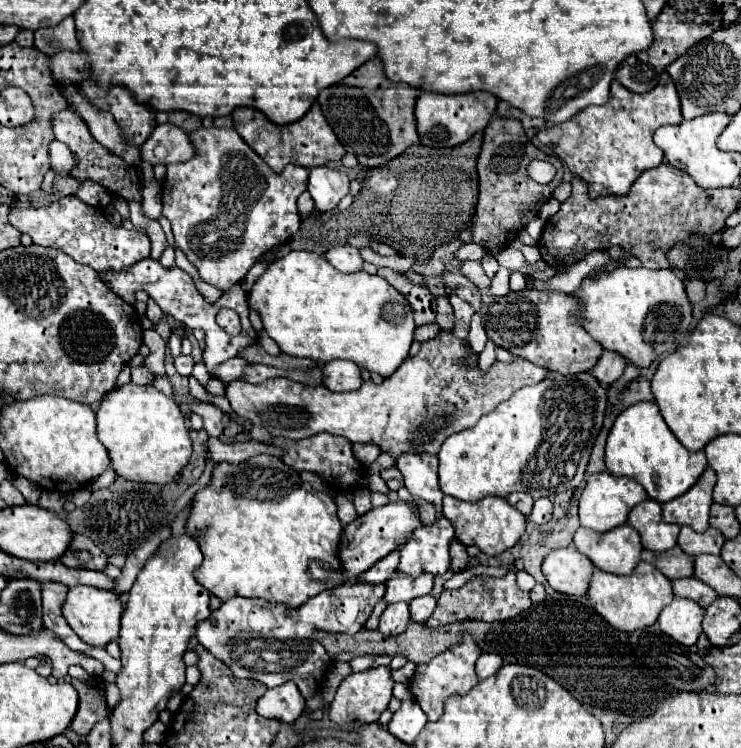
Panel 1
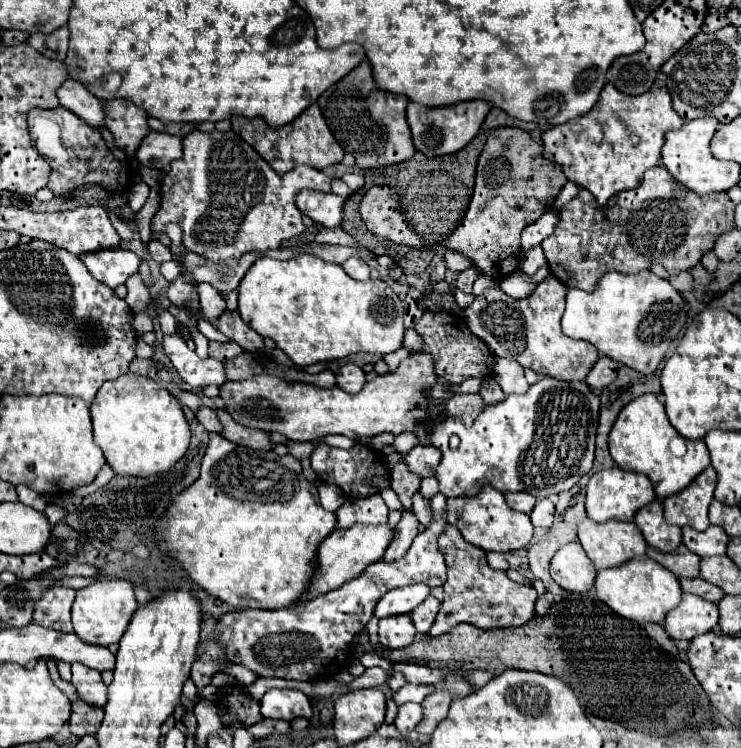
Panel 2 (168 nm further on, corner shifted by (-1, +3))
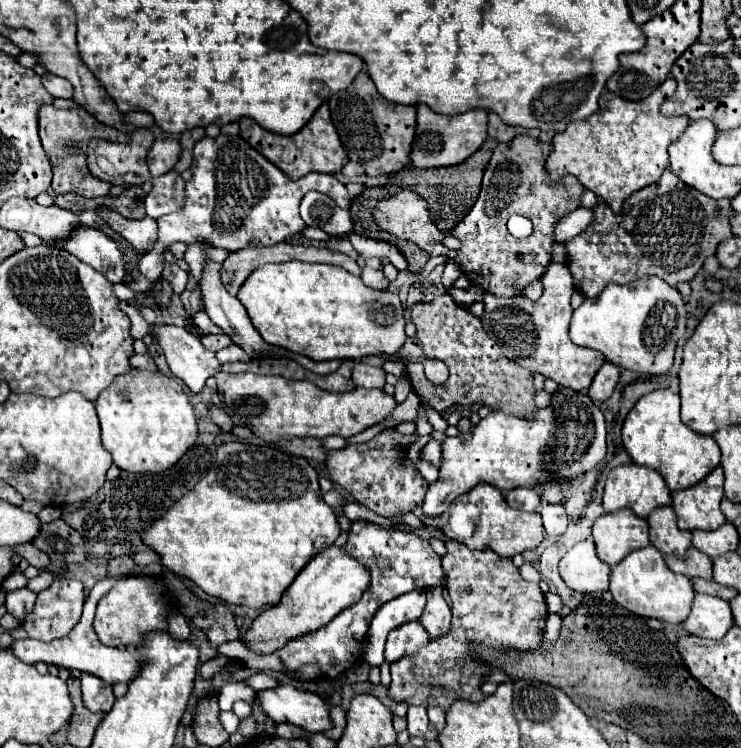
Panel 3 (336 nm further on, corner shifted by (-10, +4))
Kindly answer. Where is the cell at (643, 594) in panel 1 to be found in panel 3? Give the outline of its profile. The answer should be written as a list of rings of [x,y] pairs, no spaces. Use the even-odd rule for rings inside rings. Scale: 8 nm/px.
[[[646,546],[642,550],[630,552],[620,564],[612,568],[610,592],[614,600],[632,614],[656,618],[668,624],[682,624],[688,618],[694,600],[692,582],[682,574],[674,574],[664,564],[662,554],[654,546]]]

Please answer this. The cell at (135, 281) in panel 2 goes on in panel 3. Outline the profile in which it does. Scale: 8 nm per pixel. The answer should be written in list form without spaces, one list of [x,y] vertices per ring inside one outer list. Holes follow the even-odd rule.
[[[204,136],[194,146],[192,178],[186,182],[186,204],[180,212],[158,218],[158,240],[150,252],[140,260],[140,272],[156,280],[162,272],[164,260],[162,252],[172,242],[196,244],[204,242],[208,246],[226,248],[230,252],[250,246],[274,246],[284,242],[288,236],[304,230],[304,222],[298,214],[298,206],[306,192],[316,190],[330,196],[338,206],[350,208],[350,196],[344,184],[336,176],[326,176],[310,172],[302,180],[292,182],[270,164],[260,152],[256,152],[240,136]]]

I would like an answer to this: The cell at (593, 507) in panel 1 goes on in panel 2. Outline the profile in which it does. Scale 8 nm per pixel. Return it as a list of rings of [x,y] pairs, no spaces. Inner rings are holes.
[[[611,467],[611,469],[603,469],[595,475],[591,475],[591,479],[587,483],[585,509],[587,509],[587,517],[595,523],[605,523],[611,519],[633,521],[637,509],[645,507],[653,499],[655,499],[653,485],[643,473],[633,473],[633,471],[623,471],[619,467]]]

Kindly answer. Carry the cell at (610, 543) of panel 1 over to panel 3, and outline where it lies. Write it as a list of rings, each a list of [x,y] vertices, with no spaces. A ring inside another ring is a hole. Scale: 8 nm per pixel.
[[[628,508],[602,514],[594,522],[592,534],[598,558],[610,566],[616,566],[632,550],[650,544],[648,522]]]

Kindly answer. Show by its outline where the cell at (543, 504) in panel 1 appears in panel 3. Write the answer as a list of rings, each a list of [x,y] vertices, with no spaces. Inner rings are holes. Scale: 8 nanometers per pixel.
[[[544,504],[540,508],[542,520],[544,520],[544,530],[546,534],[564,534],[566,532],[566,510],[562,504]]]

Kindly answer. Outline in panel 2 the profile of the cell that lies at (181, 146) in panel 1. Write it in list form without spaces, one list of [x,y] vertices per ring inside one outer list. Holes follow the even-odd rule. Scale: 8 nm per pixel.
[[[151,131],[137,149],[139,163],[153,169],[163,169],[163,165],[169,165],[179,157],[183,157],[181,137],[165,131]]]

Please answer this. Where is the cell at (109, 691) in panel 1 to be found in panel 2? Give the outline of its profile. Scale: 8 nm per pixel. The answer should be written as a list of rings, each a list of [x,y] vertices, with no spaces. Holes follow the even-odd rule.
[[[81,663],[71,665],[73,671],[73,685],[79,693],[79,697],[95,707],[105,707],[107,703],[107,685],[101,679],[99,671],[93,671]]]

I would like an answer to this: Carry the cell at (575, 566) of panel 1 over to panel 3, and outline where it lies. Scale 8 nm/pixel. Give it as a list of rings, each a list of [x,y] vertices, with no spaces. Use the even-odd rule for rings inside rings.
[[[592,540],[578,542],[560,560],[560,576],[574,592],[608,590],[610,566],[596,556]]]

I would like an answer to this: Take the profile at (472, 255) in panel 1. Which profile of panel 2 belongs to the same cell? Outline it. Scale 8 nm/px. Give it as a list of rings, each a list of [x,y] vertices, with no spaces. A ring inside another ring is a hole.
[[[445,251],[445,263],[447,263],[447,267],[449,269],[453,269],[453,271],[465,271],[467,267],[471,267],[473,265],[473,261],[469,259],[469,257],[465,257],[463,253],[459,253],[459,251]]]

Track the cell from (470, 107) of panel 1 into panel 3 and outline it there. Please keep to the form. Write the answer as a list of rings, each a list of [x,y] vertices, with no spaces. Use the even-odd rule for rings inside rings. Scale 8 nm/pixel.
[[[426,104],[418,106],[418,126],[416,138],[412,142],[410,152],[410,168],[426,170],[426,168],[440,168],[440,166],[456,166],[470,158],[486,140],[486,110],[470,110],[458,116],[442,116],[432,112]]]

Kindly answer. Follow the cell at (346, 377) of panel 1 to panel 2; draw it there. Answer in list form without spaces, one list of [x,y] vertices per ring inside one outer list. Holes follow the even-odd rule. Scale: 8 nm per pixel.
[[[355,363],[341,365],[339,371],[335,373],[335,377],[337,377],[337,387],[345,389],[347,393],[359,393],[359,389],[365,383],[365,373]]]

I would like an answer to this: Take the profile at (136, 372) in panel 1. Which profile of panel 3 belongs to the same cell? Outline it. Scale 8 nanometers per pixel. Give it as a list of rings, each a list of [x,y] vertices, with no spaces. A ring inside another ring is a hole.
[[[132,354],[130,366],[132,368],[144,368],[144,370],[156,370],[156,364],[154,364],[150,354]]]

